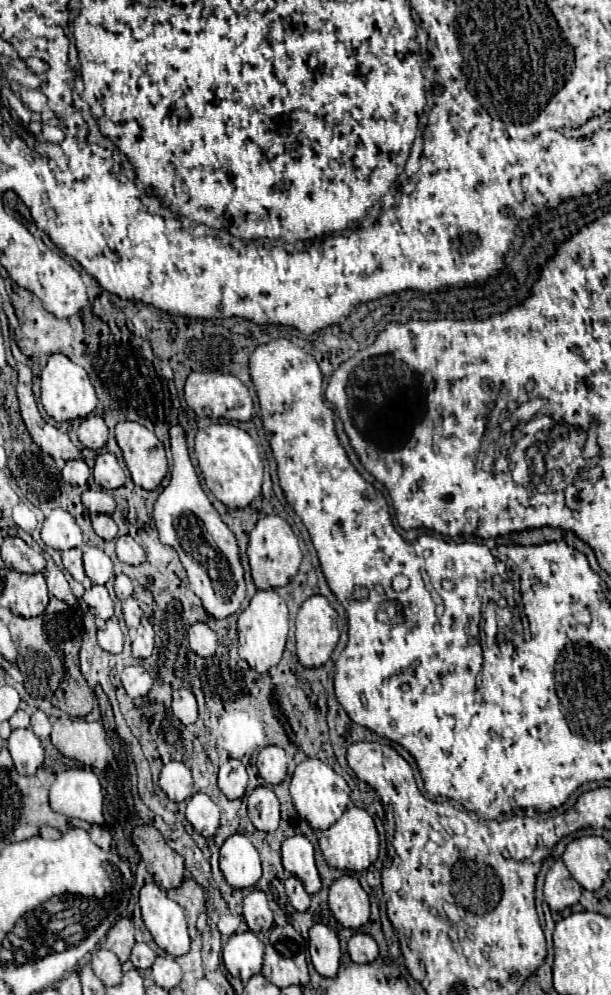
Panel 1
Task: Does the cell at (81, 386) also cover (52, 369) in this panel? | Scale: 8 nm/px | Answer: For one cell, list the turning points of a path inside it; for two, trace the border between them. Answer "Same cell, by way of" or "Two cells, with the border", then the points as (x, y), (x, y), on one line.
Same cell, by way of (66, 381)

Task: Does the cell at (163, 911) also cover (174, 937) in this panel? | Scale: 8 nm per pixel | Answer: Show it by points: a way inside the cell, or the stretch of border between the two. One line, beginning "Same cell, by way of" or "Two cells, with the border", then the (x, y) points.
Same cell, by way of (175, 917)

